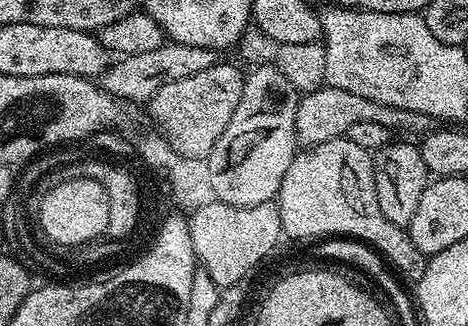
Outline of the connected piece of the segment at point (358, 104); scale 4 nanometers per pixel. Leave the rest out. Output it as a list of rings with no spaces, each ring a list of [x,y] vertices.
[[[324,84],[322,89],[314,89],[313,92],[302,94],[298,98],[296,107],[296,139],[300,146],[310,147],[321,143],[329,143],[334,137],[341,137],[347,134],[349,127],[353,127],[353,123],[381,123],[392,131],[404,129],[407,133],[419,133],[418,135],[426,135],[433,128],[433,119],[429,115],[421,115],[417,111],[405,111],[397,107],[373,103],[371,99],[361,99],[359,95],[353,95],[351,91],[341,91],[329,84]]]

